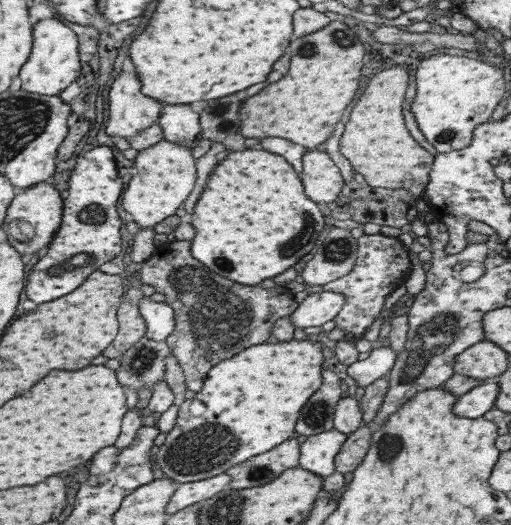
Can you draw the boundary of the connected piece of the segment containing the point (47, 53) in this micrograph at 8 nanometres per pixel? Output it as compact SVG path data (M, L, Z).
M57 17L44 19L35 25L35 41L32 55L21 70L22 88L29 93L59 95L76 81L82 81L82 61L80 58L80 37L71 26L57 20Z

